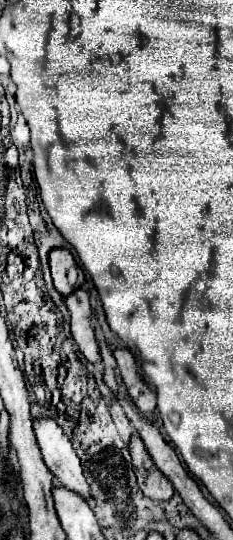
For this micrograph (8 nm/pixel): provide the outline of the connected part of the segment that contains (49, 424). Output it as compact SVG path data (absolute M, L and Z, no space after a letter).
M37 417L37 441L45 465L61 479L63 487L75 491L83 499L91 499L91 489L83 477L81 461L63 429L53 419Z

